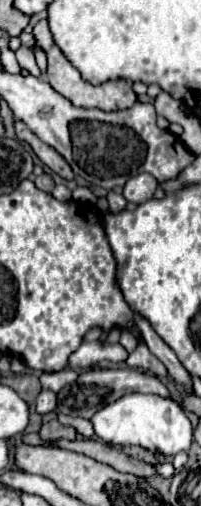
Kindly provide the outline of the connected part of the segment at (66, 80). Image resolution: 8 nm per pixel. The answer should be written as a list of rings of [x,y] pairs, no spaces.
[[[39,20],[33,26],[33,36],[35,36],[37,46],[47,54],[47,76],[45,76],[45,80],[59,94],[63,94],[65,98],[69,98],[75,106],[79,106],[79,108],[99,108],[99,110],[105,110],[105,112],[113,112],[113,110],[131,108],[137,102],[137,96],[131,90],[131,84],[125,82],[125,80],[111,80],[111,82],[105,82],[105,84],[99,84],[99,86],[93,86],[93,84],[85,82],[81,78],[81,74],[71,66],[71,62],[63,56],[63,52],[55,46],[55,42],[51,38],[51,32],[47,28],[47,20]]]

